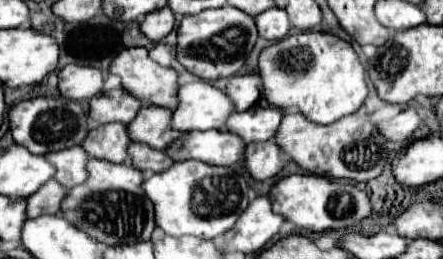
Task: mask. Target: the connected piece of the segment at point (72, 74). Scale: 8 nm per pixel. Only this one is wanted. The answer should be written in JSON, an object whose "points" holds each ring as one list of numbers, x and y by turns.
{"points":[[66,65,58,73,58,89,60,95,66,99,82,101,92,99,94,95,102,93,104,79,102,73,98,73,96,67,84,67,84,65]]}

